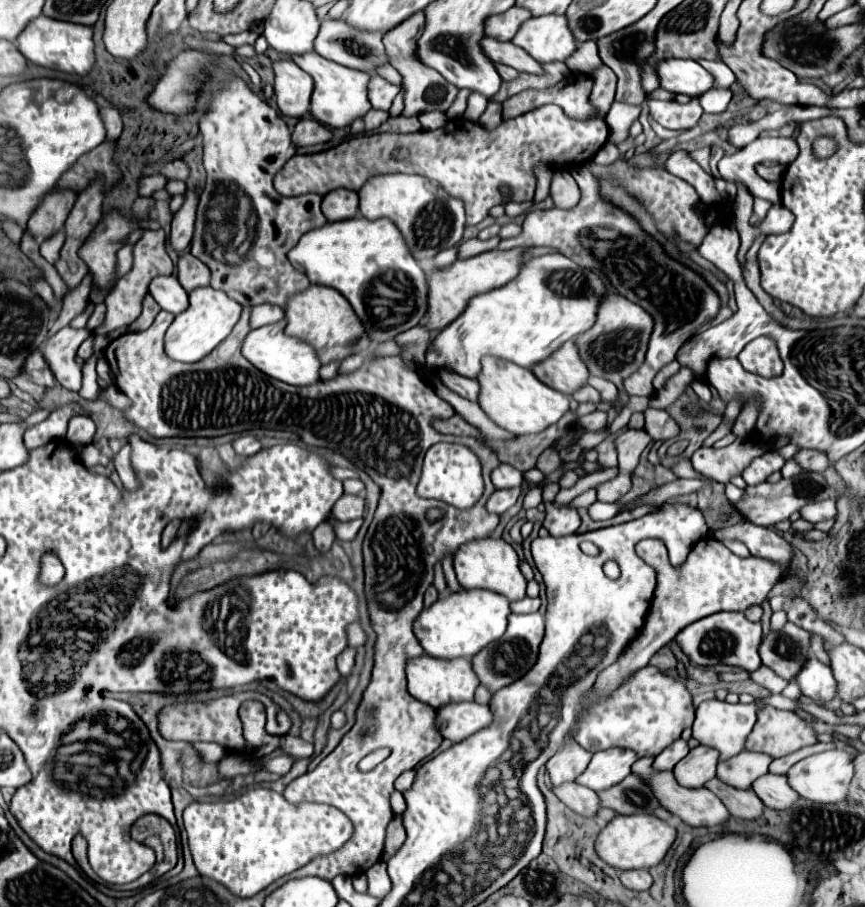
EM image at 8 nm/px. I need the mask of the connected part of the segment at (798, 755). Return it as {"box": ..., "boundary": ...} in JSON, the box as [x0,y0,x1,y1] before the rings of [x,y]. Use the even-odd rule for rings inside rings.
{"box":[770,743,834,775],"boundary":[[[816,743],[816,745],[810,745],[810,747],[802,747],[802,749],[796,751],[796,753],[790,753],[790,755],[786,755],[786,757],[774,759],[772,765],[770,765],[770,771],[776,773],[776,775],[786,775],[788,769],[790,769],[794,763],[798,763],[800,759],[804,759],[804,757],[808,757],[808,755],[814,755],[814,753],[828,751],[828,749],[832,749],[832,747],[834,747],[834,743]]]}

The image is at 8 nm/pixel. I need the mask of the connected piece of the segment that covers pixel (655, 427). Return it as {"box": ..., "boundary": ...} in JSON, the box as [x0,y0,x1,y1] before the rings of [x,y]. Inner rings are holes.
{"box":[644,409,682,441],"boundary":[[[646,409],[644,429],[652,437],[652,441],[670,441],[682,433],[680,425],[666,411],[660,411],[660,409]]]}

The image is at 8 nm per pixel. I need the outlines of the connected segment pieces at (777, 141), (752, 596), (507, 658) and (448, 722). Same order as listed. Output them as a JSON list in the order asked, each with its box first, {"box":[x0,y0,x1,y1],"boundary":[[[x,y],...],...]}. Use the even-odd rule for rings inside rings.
[{"box":[718,137,799,204],"boundary":[[[758,137],[756,141],[752,141],[750,145],[738,149],[732,155],[724,155],[718,161],[718,171],[724,179],[738,185],[744,183],[753,197],[759,197],[770,201],[772,204],[780,202],[780,183],[764,180],[755,171],[756,165],[762,161],[773,161],[782,165],[791,163],[799,153],[797,143],[793,137]]]},{"box":[592,537,784,701],"boundary":[[[706,537],[700,543],[694,545],[688,559],[680,567],[672,567],[668,561],[667,549],[664,543],[658,539],[644,539],[636,545],[636,553],[650,563],[658,573],[658,585],[654,591],[652,607],[646,617],[646,625],[640,633],[640,637],[630,643],[630,649],[624,651],[618,665],[610,667],[608,673],[604,671],[598,677],[598,683],[594,683],[592,689],[592,701],[602,701],[602,697],[608,697],[610,691],[618,689],[624,683],[624,673],[630,675],[642,667],[648,665],[650,657],[668,645],[684,627],[690,623],[708,617],[718,611],[746,611],[750,605],[762,605],[766,601],[770,589],[784,577],[784,571],[780,563],[770,559],[740,559],[736,557],[724,543],[718,543],[714,537]],[[608,677],[608,679],[604,679]],[[612,683],[612,685],[608,685]]]},{"box":[472,613,544,693],"boundary":[[[512,613],[508,617],[508,629],[502,635],[502,639],[490,643],[490,647],[484,647],[472,659],[472,665],[474,665],[474,671],[480,679],[480,683],[494,693],[494,691],[518,681],[520,677],[524,677],[538,661],[538,651],[540,651],[542,639],[544,639],[544,615],[542,613],[528,613],[528,615]]]},{"box":[436,701,494,743],"boundary":[[[476,701],[468,703],[450,703],[446,707],[440,707],[436,711],[438,715],[438,729],[440,733],[450,739],[452,743],[460,743],[468,739],[470,735],[478,733],[480,729],[486,729],[492,725],[494,715],[490,713],[488,705],[480,705]]]}]

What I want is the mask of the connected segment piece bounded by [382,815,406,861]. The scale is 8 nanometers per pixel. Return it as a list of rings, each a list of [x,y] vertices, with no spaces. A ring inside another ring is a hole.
[[[396,815],[388,825],[388,835],[386,835],[386,845],[384,845],[382,859],[386,861],[388,857],[392,857],[402,847],[404,839],[406,839],[406,831],[404,831],[404,825],[402,825],[402,817]]]

